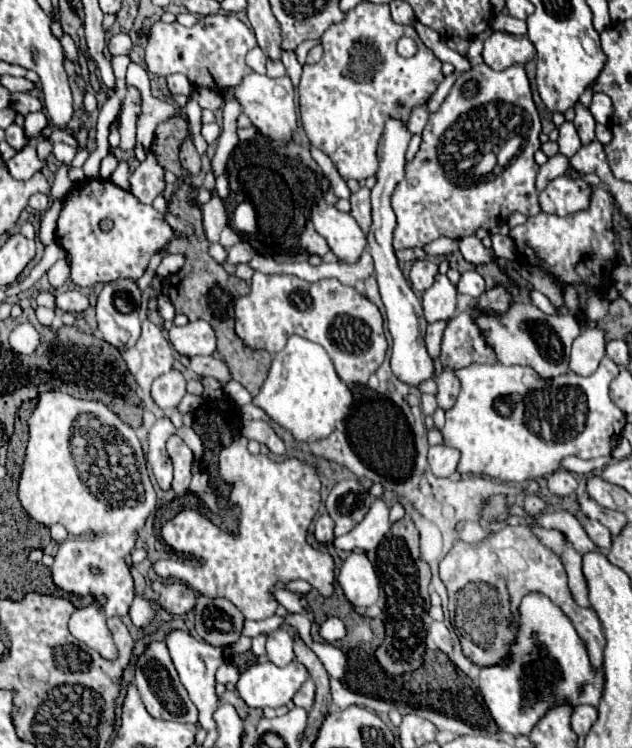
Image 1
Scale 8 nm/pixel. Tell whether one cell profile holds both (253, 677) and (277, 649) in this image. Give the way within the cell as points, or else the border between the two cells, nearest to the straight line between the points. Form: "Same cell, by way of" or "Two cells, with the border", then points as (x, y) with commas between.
Two cells, with the border (266, 659), (276, 664), (276, 666), (281, 667), (287, 666), (288, 664), (290, 664), (290, 662), (293, 662), (295, 659)

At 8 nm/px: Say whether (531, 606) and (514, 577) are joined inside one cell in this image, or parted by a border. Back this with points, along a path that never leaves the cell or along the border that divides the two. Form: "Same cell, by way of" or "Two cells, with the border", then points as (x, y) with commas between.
Two cells, with the border (510, 657), (511, 645), (515, 640), (516, 622), (519, 621), (519, 605), (523, 597), (531, 593), (543, 594), (556, 604), (570, 619), (578, 635)

